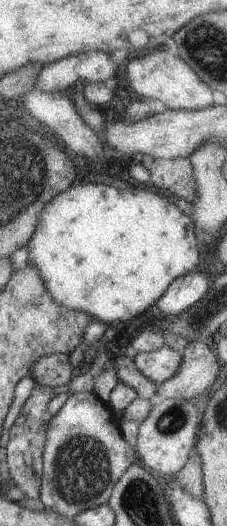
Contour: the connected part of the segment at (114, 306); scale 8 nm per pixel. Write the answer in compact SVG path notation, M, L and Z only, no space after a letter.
M84 179L74 181L70 187L56 194L52 199L49 199L41 210L37 213L37 222L30 236L30 239L25 243L27 249L27 263L37 269L38 275L50 294L50 297L57 303L66 306L74 311L81 311L91 315L94 319L103 324L110 324L112 321L130 321L132 317L151 310L155 301L166 291L169 284L175 277L184 275L187 271L193 270L198 265L200 253L202 249L200 244L196 242L194 236L193 219L187 217L176 208L168 198L164 196L158 197L147 191L144 186L134 187L134 189L119 189L105 184L91 183Z

